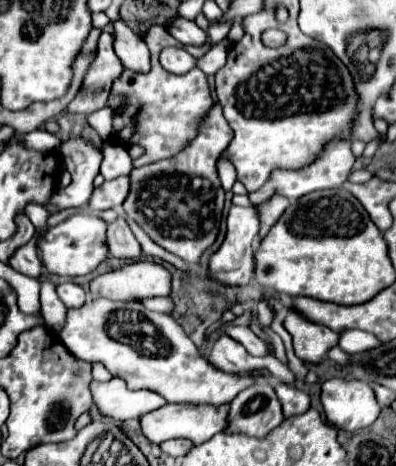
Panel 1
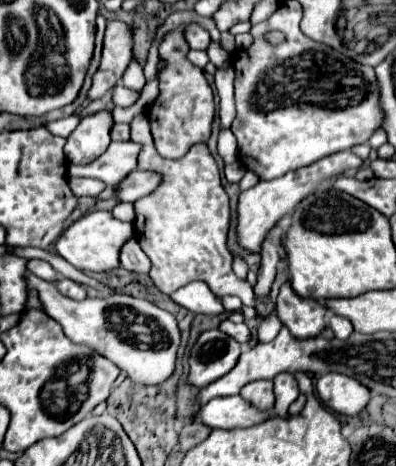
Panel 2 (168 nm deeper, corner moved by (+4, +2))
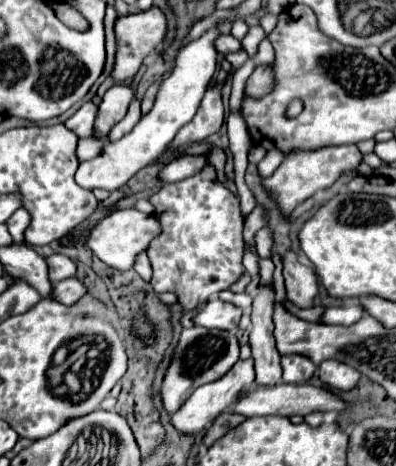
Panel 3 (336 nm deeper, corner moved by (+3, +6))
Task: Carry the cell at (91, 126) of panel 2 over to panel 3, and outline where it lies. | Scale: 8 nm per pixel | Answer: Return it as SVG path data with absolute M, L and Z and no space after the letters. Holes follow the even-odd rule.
M124 83L112 85L106 91L98 109L98 117L96 117L96 127L94 127L96 137L108 135L108 131L126 115L132 99L134 99L134 89Z

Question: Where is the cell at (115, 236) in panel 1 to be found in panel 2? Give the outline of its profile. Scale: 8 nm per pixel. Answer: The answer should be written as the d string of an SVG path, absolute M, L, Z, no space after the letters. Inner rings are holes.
M135 237L125 241L125 245L121 247L119 261L121 261L121 265L125 269L137 271L137 273L149 273L149 267L151 267L149 257L143 253L143 249L141 249L141 245L139 245L139 241Z

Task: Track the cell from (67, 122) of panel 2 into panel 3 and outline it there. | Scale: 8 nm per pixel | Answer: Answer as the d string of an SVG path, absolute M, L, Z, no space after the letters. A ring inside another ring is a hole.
M88 101L64 125L70 131L74 131L80 139L94 137L94 119L96 119L96 113L98 113L98 105L92 103L92 101Z

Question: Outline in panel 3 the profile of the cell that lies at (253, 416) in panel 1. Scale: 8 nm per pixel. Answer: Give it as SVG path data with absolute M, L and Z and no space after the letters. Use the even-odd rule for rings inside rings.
M260 287L258 295L252 303L252 331L250 331L250 347L252 347L252 359L256 369L256 383L258 385L278 385L282 379L282 367L280 367L280 353L274 343L274 293L268 287Z

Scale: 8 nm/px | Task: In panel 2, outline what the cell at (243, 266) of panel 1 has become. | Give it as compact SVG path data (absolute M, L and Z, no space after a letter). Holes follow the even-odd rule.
M333 153L329 157L323 157L321 161L297 169L297 171L289 171L283 177L271 179L271 181L259 181L255 187L243 191L239 195L239 203L237 203L237 243L241 249L245 249L247 253L259 253L261 251L261 241L265 239L267 231L285 215L285 213L293 213L295 205L307 197L309 193L313 193L313 189L317 187L319 181L345 173L347 169L359 169L363 165L363 159L349 153L349 157L341 157L341 153Z

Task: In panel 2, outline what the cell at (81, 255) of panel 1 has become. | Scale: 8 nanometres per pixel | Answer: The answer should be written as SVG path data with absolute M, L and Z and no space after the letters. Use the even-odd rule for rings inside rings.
M89 211L67 229L55 243L55 251L81 271L111 271L119 265L119 249L133 235L133 225L115 219L109 211Z

